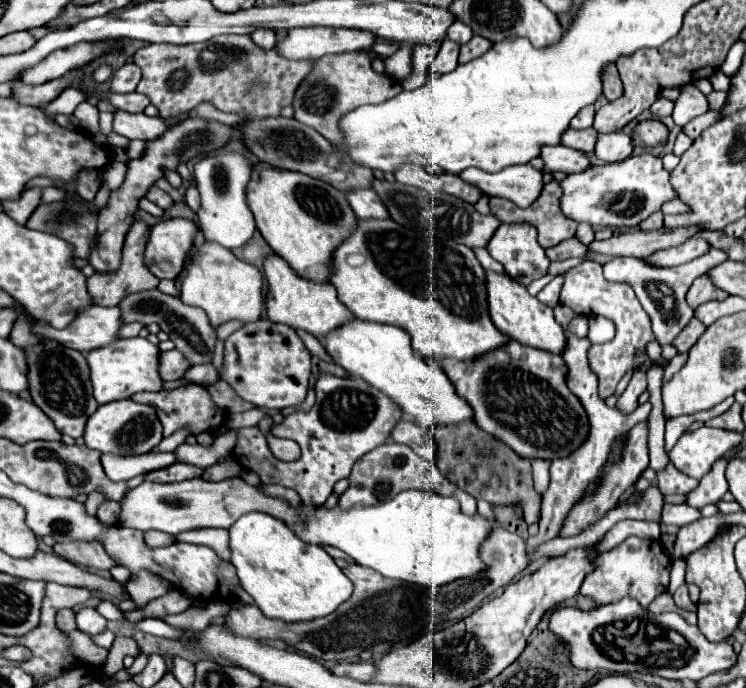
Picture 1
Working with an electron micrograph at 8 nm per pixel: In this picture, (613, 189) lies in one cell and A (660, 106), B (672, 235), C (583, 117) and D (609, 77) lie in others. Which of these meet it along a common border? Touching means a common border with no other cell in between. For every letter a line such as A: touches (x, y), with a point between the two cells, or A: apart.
A: apart
B: touches (627, 229)
C: apart
D: apart

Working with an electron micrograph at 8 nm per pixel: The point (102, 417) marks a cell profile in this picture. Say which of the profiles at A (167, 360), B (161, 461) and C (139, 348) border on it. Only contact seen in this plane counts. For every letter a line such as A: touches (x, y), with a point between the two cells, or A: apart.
A: apart
B: touches (126, 455)
C: touches (115, 400)

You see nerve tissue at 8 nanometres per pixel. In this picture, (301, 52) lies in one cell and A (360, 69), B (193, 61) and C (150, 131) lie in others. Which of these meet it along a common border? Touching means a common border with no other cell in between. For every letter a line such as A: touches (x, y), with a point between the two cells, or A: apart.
A: touches (342, 52)
B: touches (292, 58)
C: apart

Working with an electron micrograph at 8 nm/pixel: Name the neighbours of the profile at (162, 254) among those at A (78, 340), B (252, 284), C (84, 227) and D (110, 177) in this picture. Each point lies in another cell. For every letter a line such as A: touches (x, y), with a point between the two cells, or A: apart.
A: apart
B: touches (188, 253)
C: apart
D: apart

